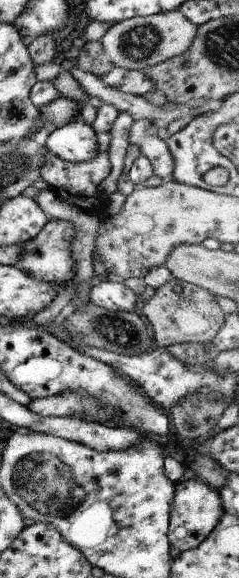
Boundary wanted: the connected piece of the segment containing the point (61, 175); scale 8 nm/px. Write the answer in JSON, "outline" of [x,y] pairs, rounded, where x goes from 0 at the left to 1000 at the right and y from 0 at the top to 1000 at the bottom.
{"outline":[[[423,180],[402,189],[397,208],[377,215],[397,228],[406,265],[385,277],[351,280],[285,280],[213,263],[184,268],[184,280],[167,285],[167,306],[192,324],[247,344],[264,344],[331,363],[372,369],[414,369],[448,355],[448,341],[414,332],[414,317],[456,303],[460,282],[452,277],[452,247],[460,242],[460,223],[490,202],[494,192],[456,180]]]}

